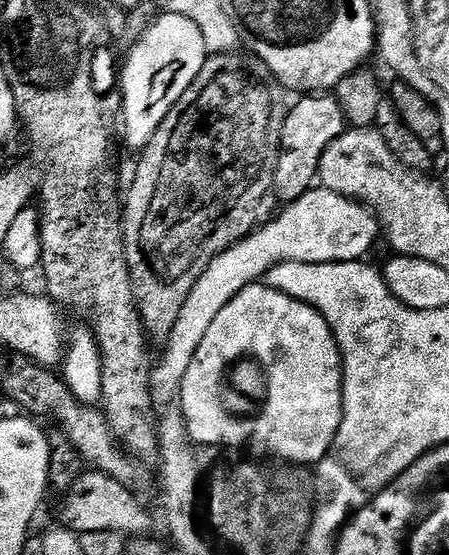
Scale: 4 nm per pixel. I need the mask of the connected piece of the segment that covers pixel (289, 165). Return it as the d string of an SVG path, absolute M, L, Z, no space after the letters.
M304 94L299 97L300 101L296 105L287 109L284 117L284 125L282 126L282 134L280 135L280 157L278 157L278 166L276 173L272 179L272 187L274 196L283 202L291 202L302 198L302 194L306 194L317 183L320 174L320 163L322 162L322 154L326 154L326 150L330 146L330 142L334 142L349 127L348 117L345 115L343 104L332 94Z

